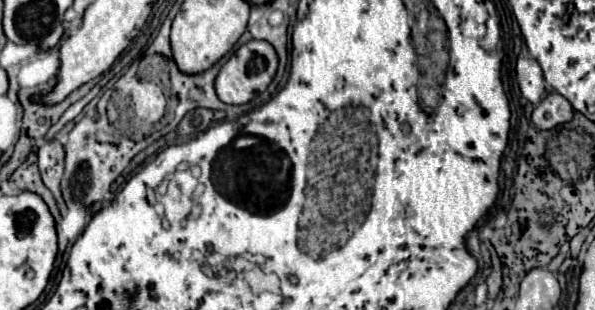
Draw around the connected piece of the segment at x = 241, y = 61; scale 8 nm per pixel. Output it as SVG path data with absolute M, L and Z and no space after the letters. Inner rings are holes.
M247 41L243 43L221 67L215 77L215 93L227 105L241 105L251 101L255 95L263 93L277 71L277 53L267 41Z

